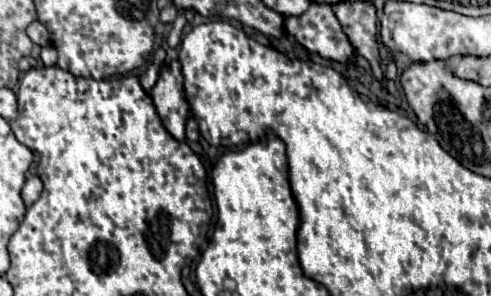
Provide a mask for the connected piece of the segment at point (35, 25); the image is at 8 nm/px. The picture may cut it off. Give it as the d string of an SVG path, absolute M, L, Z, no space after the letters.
M35 20L35 22L29 24L29 28L27 28L27 36L29 36L35 44L39 44L39 46L47 46L47 44L49 44L47 28L45 28L39 20Z

